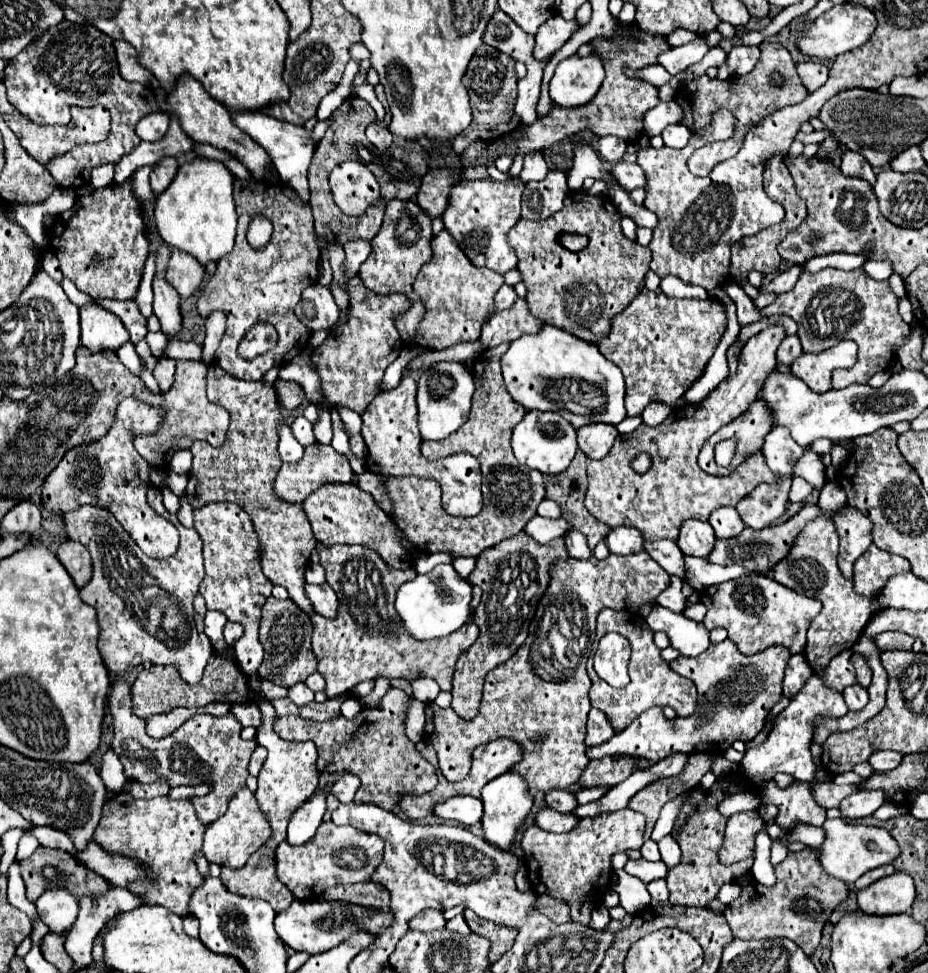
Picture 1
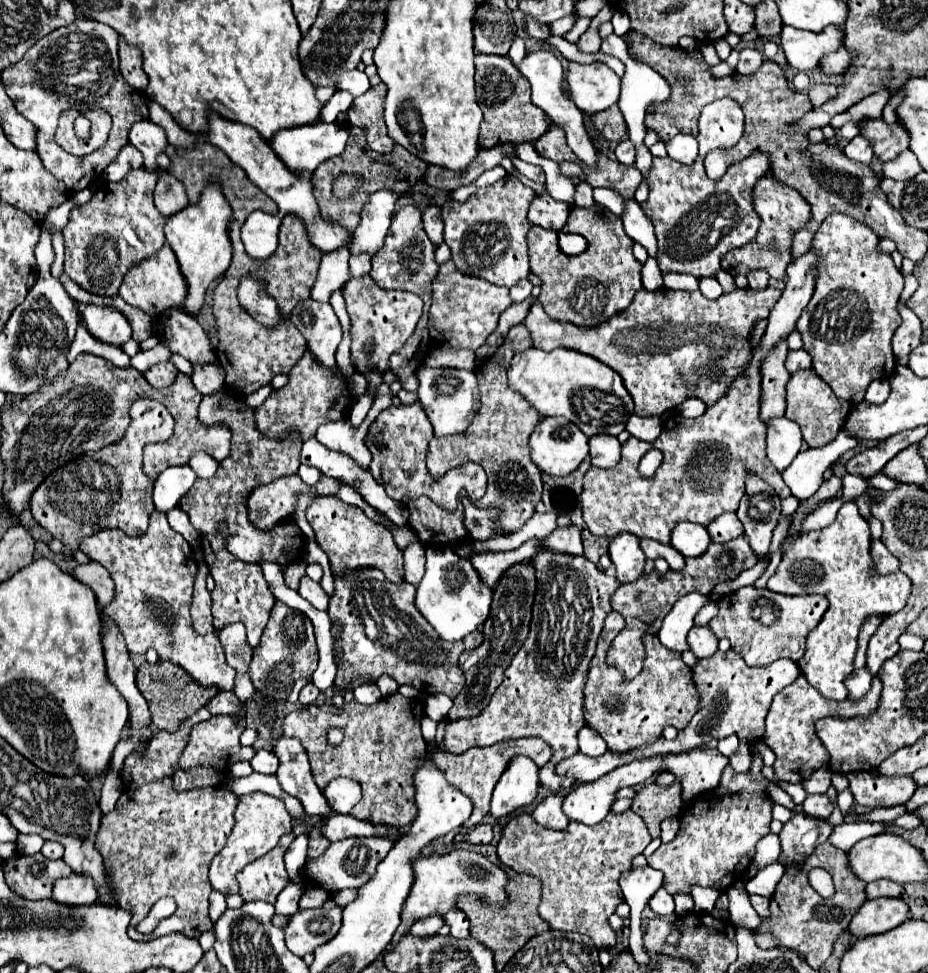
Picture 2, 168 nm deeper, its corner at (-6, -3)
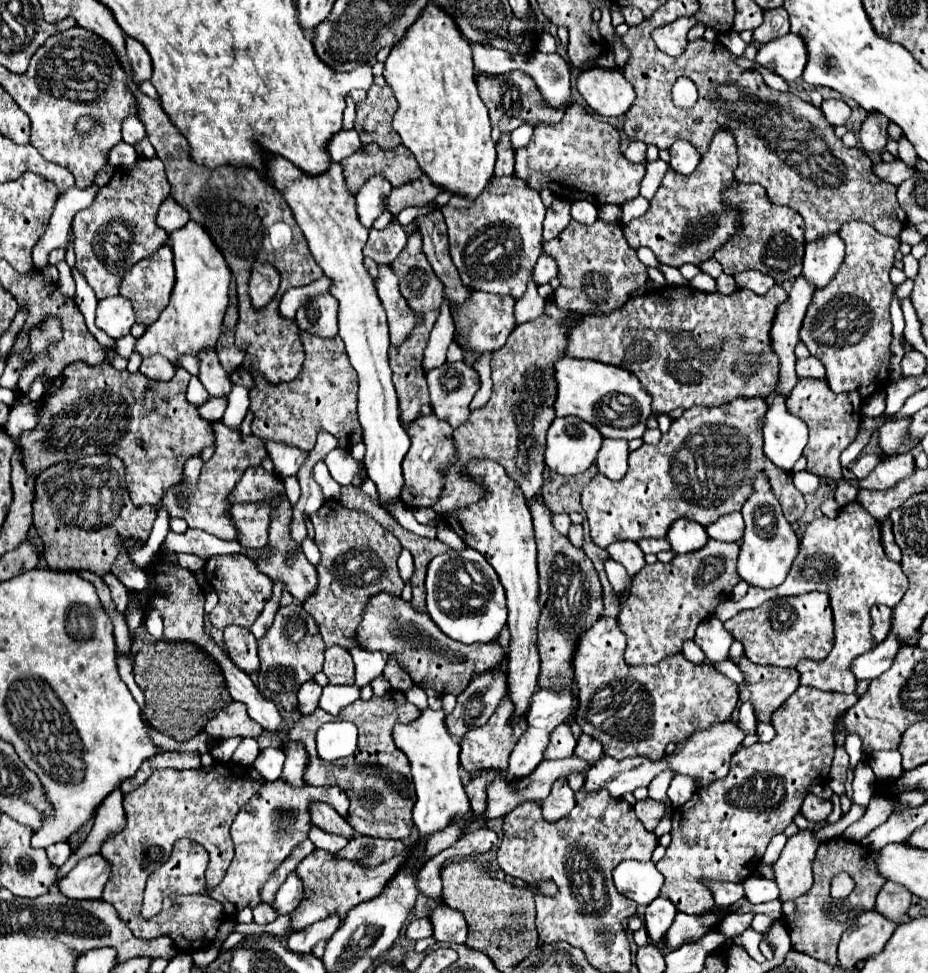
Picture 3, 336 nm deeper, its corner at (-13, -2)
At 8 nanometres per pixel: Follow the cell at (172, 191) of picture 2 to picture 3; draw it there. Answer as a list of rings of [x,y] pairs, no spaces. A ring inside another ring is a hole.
[[[167,197],[157,213],[157,225],[163,227],[167,233],[183,227],[189,221],[189,213],[185,207],[181,207],[173,197]]]

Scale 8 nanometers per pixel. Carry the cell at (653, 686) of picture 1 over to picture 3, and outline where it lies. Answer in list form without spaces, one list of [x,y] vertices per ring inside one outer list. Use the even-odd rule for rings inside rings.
[[[601,617],[591,629],[587,629],[587,633],[583,633],[583,637],[579,639],[579,653],[575,655],[575,681],[577,681],[577,693],[579,693],[579,709],[577,709],[577,725],[581,727],[583,733],[595,737],[601,745],[603,745],[603,751],[605,755],[613,757],[613,759],[625,759],[625,757],[635,757],[635,755],[643,755],[643,757],[649,757],[649,759],[661,759],[665,755],[665,747],[669,743],[677,743],[677,741],[683,741],[687,737],[691,737],[697,729],[707,729],[715,723],[723,723],[723,721],[729,721],[735,707],[737,707],[737,683],[731,681],[729,677],[725,677],[723,673],[719,673],[715,667],[711,667],[709,663],[701,663],[701,665],[695,665],[691,661],[687,661],[683,657],[683,653],[673,653],[673,655],[667,655],[665,659],[661,659],[661,663],[657,665],[641,665],[641,667],[631,667],[623,661],[623,641],[625,641],[625,633],[619,629],[617,625],[617,619],[613,617]]]

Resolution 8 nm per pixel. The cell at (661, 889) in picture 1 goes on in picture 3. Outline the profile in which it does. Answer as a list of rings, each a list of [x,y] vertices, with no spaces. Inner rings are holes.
[[[657,897],[647,907],[647,911],[645,911],[645,927],[647,927],[651,943],[659,945],[659,941],[665,935],[665,931],[671,927],[671,923],[675,919],[675,913],[677,913],[675,905],[665,897]]]

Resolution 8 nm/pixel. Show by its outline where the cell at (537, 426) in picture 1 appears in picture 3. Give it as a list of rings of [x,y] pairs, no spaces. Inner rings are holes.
[[[555,417],[547,431],[545,465],[559,475],[579,475],[597,457],[603,437],[577,417]]]

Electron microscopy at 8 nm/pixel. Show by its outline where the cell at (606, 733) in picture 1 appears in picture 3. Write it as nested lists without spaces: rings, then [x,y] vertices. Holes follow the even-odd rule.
[[[581,733],[579,739],[577,739],[575,755],[581,757],[581,759],[585,759],[585,761],[589,761],[589,763],[595,763],[595,761],[599,761],[603,757],[603,747],[593,737]]]

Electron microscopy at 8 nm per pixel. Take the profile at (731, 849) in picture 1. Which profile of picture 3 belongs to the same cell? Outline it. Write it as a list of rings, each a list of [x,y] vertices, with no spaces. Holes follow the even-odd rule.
[[[801,685],[783,705],[777,709],[771,717],[771,725],[775,727],[775,737],[767,745],[751,745],[747,749],[739,749],[731,757],[731,771],[723,781],[715,781],[711,789],[697,789],[695,797],[691,797],[685,805],[673,811],[673,829],[671,829],[671,845],[667,847],[665,857],[657,863],[659,871],[665,875],[665,883],[661,889],[661,895],[671,899],[677,907],[677,911],[683,913],[705,913],[709,909],[715,909],[715,899],[709,887],[703,883],[717,881],[717,883],[743,883],[747,877],[751,877],[759,861],[765,853],[765,847],[769,839],[777,833],[783,833],[783,829],[793,821],[797,811],[801,809],[801,803],[807,795],[807,789],[811,785],[825,785],[833,761],[833,723],[835,717],[839,717],[843,711],[853,707],[859,701],[859,695],[843,695],[843,693],[831,693],[821,691],[815,687]]]

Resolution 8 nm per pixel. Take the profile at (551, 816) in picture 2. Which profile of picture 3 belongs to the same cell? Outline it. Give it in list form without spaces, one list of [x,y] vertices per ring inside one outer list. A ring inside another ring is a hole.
[[[559,779],[559,781],[553,785],[551,795],[541,801],[543,819],[549,821],[549,823],[559,821],[559,819],[565,817],[573,807],[575,807],[575,793],[571,791],[571,787],[567,785],[565,779]]]

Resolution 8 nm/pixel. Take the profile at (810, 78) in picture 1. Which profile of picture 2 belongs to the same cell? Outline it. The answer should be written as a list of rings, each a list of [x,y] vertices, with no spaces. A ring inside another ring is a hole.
[[[814,84],[814,86],[810,88],[810,92],[808,92],[814,108],[816,108],[816,106],[822,106],[822,104],[828,102],[828,100],[832,100],[832,96],[836,96],[836,94],[838,94],[838,90],[836,90],[836,86],[832,86],[832,84]]]

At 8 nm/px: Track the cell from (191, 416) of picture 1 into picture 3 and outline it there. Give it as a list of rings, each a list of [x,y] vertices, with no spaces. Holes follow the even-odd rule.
[[[75,361],[63,369],[61,385],[53,391],[51,397],[45,399],[43,407],[39,409],[39,423],[35,429],[25,431],[19,435],[19,449],[21,449],[21,461],[27,471],[27,475],[39,475],[41,471],[49,469],[51,465],[65,463],[65,461],[77,461],[85,453],[117,453],[123,457],[127,465],[127,487],[131,493],[131,501],[135,505],[159,505],[163,499],[163,493],[179,483],[183,473],[183,463],[189,457],[195,457],[205,447],[213,447],[213,433],[211,423],[203,421],[197,413],[197,407],[187,401],[185,387],[189,383],[189,373],[185,369],[177,369],[175,377],[167,383],[153,381],[149,377],[143,377],[139,371],[129,373],[113,369],[107,361],[99,365],[87,365],[83,361]]]

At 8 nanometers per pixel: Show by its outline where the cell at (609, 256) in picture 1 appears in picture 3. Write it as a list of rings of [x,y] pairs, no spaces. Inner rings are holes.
[[[597,219],[591,225],[583,225],[571,221],[555,239],[543,245],[543,251],[553,257],[559,267],[561,285],[553,293],[553,301],[561,311],[577,315],[609,315],[615,309],[621,309],[649,279],[647,267],[627,243],[621,223]]]

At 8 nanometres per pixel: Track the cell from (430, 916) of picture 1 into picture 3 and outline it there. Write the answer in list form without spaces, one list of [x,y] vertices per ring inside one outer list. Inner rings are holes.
[[[421,917],[421,919],[415,919],[409,923],[407,927],[407,937],[409,939],[423,939],[423,937],[429,937],[433,935],[433,923],[429,917]]]

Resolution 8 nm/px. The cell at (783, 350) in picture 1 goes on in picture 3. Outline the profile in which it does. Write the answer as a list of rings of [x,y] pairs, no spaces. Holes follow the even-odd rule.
[[[807,357],[797,361],[797,377],[813,377],[813,379],[825,379],[825,369],[823,363],[817,357]]]

